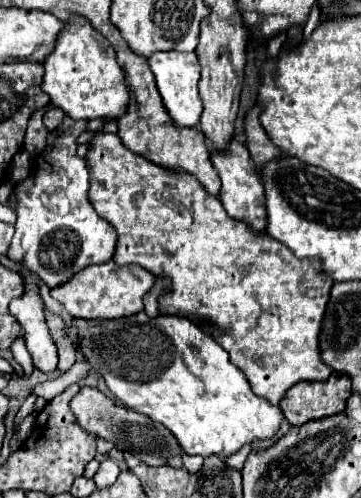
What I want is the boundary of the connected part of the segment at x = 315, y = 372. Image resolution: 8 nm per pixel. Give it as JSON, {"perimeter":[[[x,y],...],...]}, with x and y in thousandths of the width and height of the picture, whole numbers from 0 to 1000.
{"perimeter":[[[269,263],[263,275],[247,283],[247,303],[235,311],[241,319],[241,335],[247,335],[247,404],[252,412],[263,416],[263,424],[296,440],[330,480],[324,480],[324,496],[319,496],[319,512],[313,512],[313,524],[324,532],[385,532],[407,544],[418,544],[429,556],[468,556],[474,560],[474,572],[468,580],[440,596],[440,624],[446,633],[507,633],[518,641],[529,641],[535,649],[546,649],[573,673],[584,673],[629,709],[634,709],[634,721],[651,737],[662,737],[701,789],[740,801],[751,813],[773,813],[773,805],[784,801],[784,789],[828,769],[828,765],[895,765],[917,753],[917,737],[895,733],[895,725],[884,725],[884,693],[878,693],[878,673],[884,673],[884,653],[895,645],[895,629],[900,629],[900,612],[911,604],[911,584],[917,584],[917,556],[906,556],[906,548],[895,548],[895,540],[884,540],[884,524],[873,520],[823,520],[806,500],[795,500],[789,492],[773,492],[773,484],[751,484],[751,476],[740,468],[701,468],[679,448],[657,444],[657,440],[640,440],[623,424],[623,416],[612,412],[612,404],[601,396],[584,396],[568,388],[568,380],[551,371],[551,363],[518,347],[490,347],[490,343],[468,343],[468,339],[452,339],[440,331],[424,331],[418,323],[407,323],[402,315],[380,311],[380,307],[363,307],[341,287],[335,279],[319,271],[319,267],[285,267],[285,263]]]}

